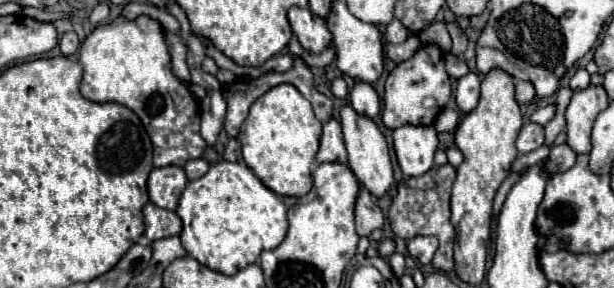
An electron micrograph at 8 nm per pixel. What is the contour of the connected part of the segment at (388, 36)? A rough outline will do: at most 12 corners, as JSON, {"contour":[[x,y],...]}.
{"contour":[[397,18],[389,22],[385,40],[401,44],[409,38],[405,28]]}

